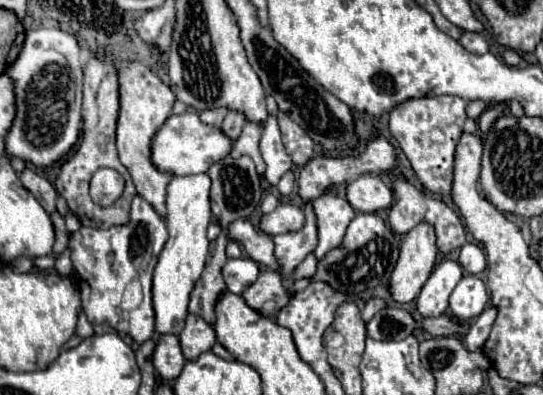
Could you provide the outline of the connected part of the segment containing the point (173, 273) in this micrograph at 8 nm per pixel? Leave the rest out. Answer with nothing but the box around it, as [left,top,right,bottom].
[152,174,212,334]

